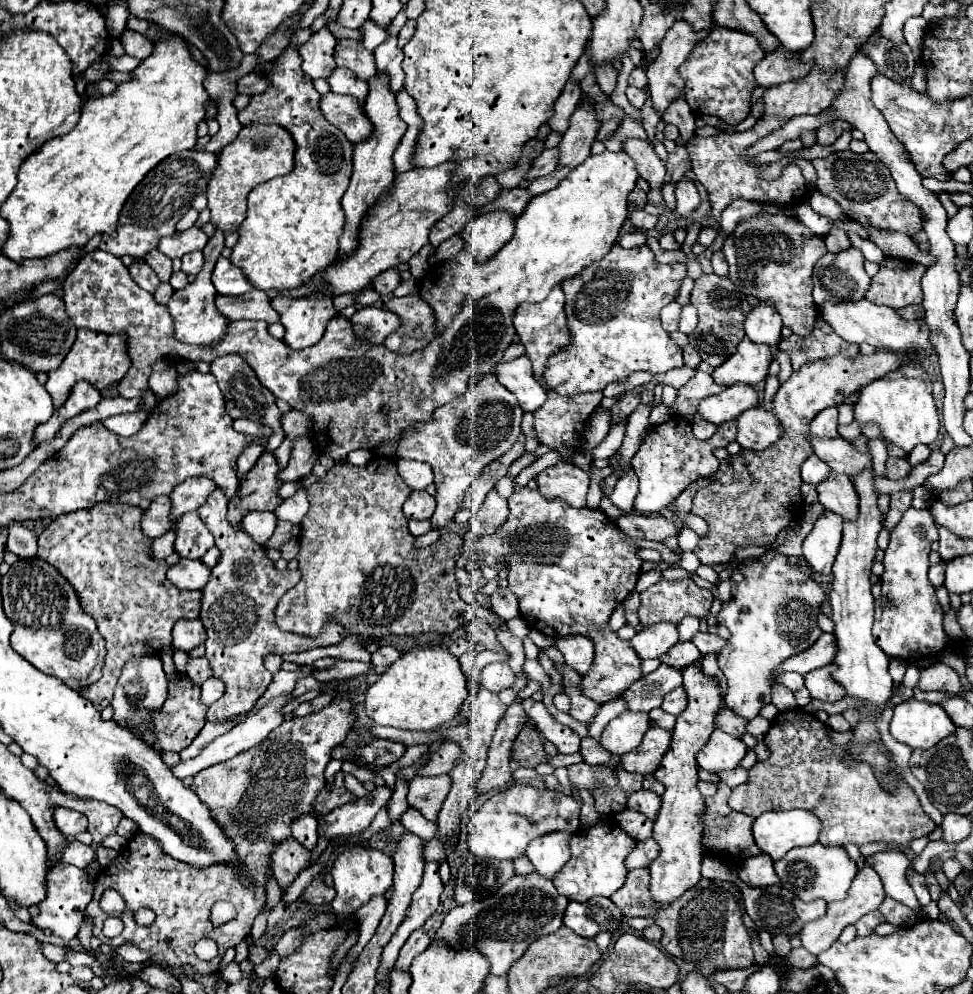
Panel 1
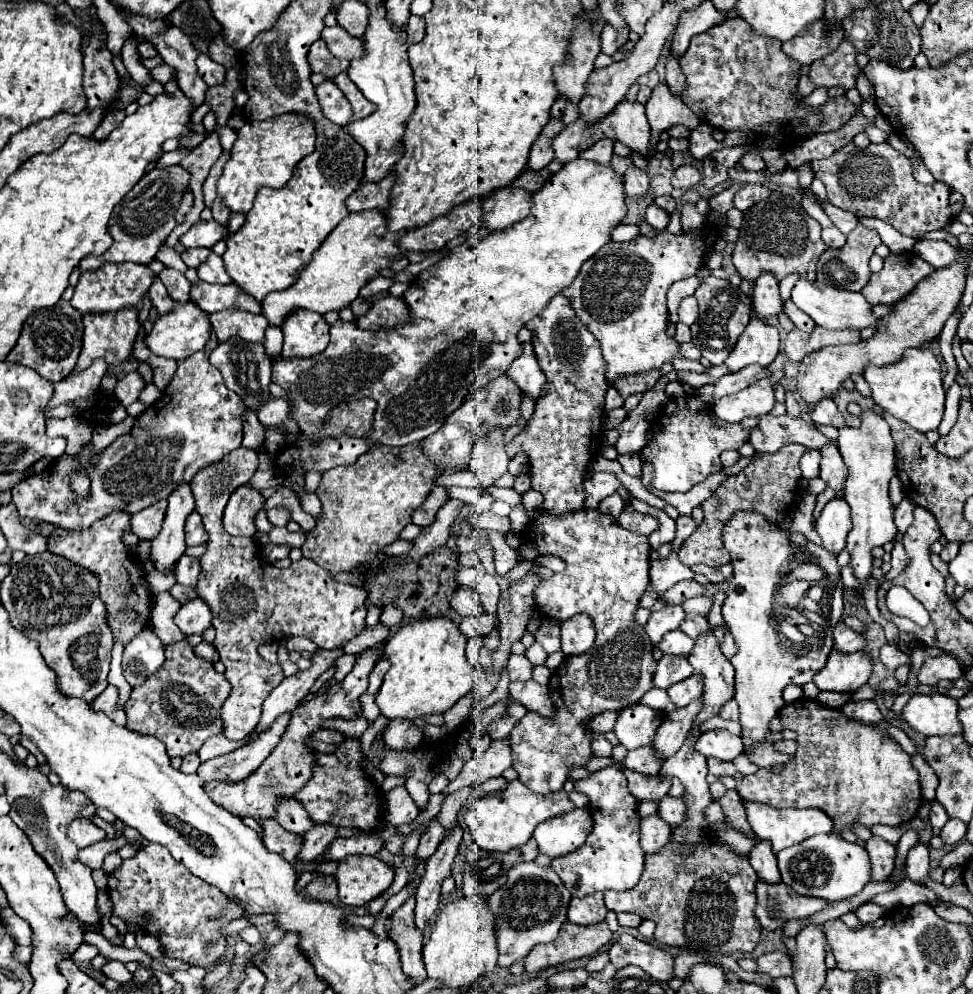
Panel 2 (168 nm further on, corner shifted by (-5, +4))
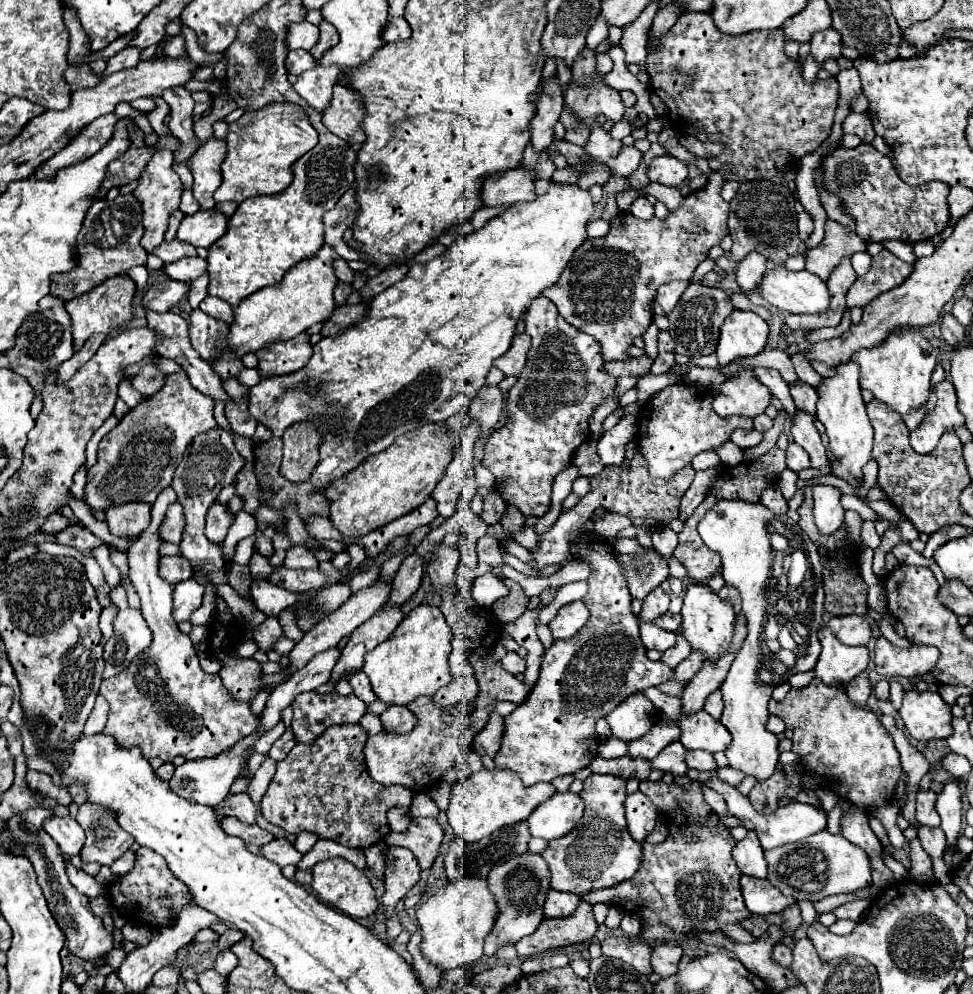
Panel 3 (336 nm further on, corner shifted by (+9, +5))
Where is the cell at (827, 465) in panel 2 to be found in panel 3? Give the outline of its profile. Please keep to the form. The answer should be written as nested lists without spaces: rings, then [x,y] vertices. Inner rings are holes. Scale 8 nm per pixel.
[[[803,409],[795,411],[795,419],[793,419],[793,427],[791,427],[791,437],[797,445],[801,445],[809,457],[811,457],[811,467],[819,469],[827,463],[825,457],[825,447],[821,443],[821,435],[815,429],[815,415],[807,413]]]

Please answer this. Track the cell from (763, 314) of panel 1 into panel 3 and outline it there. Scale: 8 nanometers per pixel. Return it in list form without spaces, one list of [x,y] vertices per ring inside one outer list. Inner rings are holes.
[[[751,251],[743,261],[739,261],[735,271],[739,287],[745,291],[755,289],[765,273],[765,265],[767,265],[767,257],[759,251]]]

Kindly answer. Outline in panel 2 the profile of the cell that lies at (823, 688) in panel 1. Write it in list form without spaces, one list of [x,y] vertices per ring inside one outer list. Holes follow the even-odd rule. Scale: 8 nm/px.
[[[831,652],[823,670],[813,676],[819,690],[831,690],[839,694],[855,692],[871,676],[873,664],[865,652],[855,654],[835,654]]]

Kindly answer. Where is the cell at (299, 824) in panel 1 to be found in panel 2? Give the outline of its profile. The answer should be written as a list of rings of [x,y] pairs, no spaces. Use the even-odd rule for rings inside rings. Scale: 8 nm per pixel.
[[[289,798],[289,802],[281,802],[275,820],[289,832],[295,832],[299,836],[307,834],[307,830],[311,830],[315,826],[315,822],[309,818],[307,810],[295,800]]]

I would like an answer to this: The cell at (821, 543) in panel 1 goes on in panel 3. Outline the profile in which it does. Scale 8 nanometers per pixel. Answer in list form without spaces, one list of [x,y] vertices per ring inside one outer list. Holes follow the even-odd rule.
[[[815,485],[813,487],[813,501],[815,501],[815,523],[821,533],[829,535],[835,533],[843,525],[843,513],[841,507],[841,491],[831,485]]]

